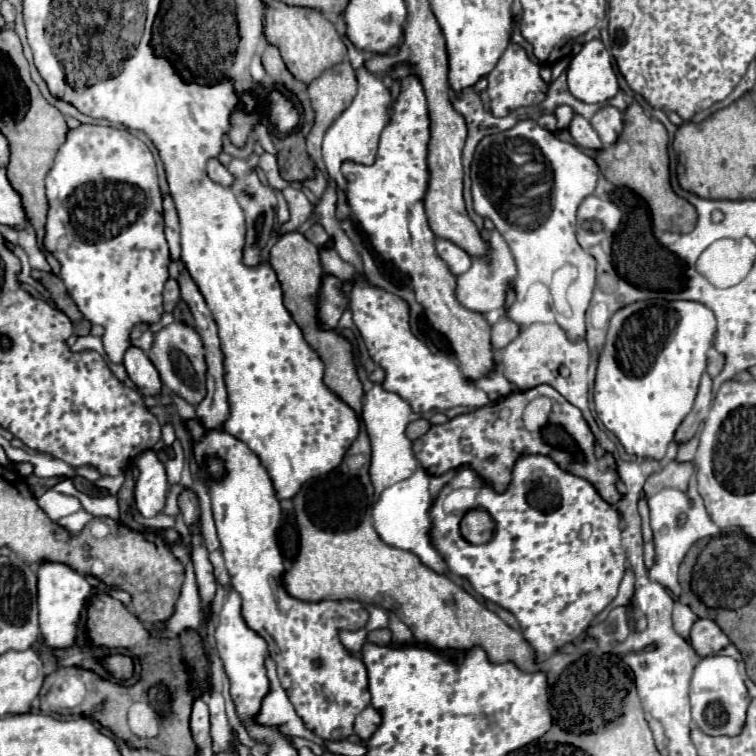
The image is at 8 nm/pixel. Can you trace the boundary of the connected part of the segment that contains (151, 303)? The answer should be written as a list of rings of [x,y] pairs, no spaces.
[[[80,125],[76,129],[70,129],[66,135],[64,145],[58,149],[58,155],[54,159],[54,165],[46,177],[46,195],[48,195],[48,221],[46,221],[46,235],[44,235],[44,247],[46,251],[50,251],[58,263],[60,263],[60,279],[66,283],[68,293],[72,295],[74,303],[78,305],[80,313],[96,325],[104,327],[104,349],[106,355],[110,357],[112,363],[122,363],[122,357],[126,353],[126,349],[132,345],[130,341],[130,331],[136,323],[158,323],[164,315],[162,309],[162,291],[164,291],[164,283],[168,281],[168,265],[170,265],[170,253],[168,253],[168,245],[166,245],[166,237],[164,237],[164,217],[162,217],[162,193],[160,193],[160,185],[158,185],[158,173],[156,173],[156,163],[154,163],[154,155],[150,153],[150,149],[146,147],[146,143],[142,143],[138,137],[134,137],[132,133],[128,133],[126,129],[116,129],[116,127],[106,127],[106,125]]]

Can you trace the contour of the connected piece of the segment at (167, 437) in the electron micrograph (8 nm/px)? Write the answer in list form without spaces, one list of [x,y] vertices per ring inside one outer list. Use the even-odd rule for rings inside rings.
[[[166,423],[162,426],[162,440],[168,449],[169,458],[174,457],[172,444],[176,440],[176,435],[173,426],[170,423]]]

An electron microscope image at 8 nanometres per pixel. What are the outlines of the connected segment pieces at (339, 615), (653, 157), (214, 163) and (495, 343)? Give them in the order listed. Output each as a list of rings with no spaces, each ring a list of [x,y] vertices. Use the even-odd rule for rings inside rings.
[[[188,421],[186,429],[194,437],[194,455],[198,463],[202,463],[204,455],[216,455],[226,463],[226,477],[222,483],[218,481],[206,481],[210,487],[212,497],[212,509],[214,509],[214,521],[218,529],[218,539],[222,545],[222,555],[226,569],[230,573],[232,589],[238,591],[242,599],[242,617],[248,623],[252,631],[256,631],[260,637],[266,639],[270,657],[276,661],[278,667],[278,679],[282,687],[288,691],[290,701],[294,703],[296,713],[304,721],[304,725],[314,731],[324,741],[332,739],[348,739],[354,733],[354,719],[360,711],[364,711],[370,705],[370,693],[368,693],[368,677],[364,663],[348,653],[348,649],[342,645],[338,631],[340,629],[360,629],[368,621],[368,611],[364,603],[342,599],[342,601],[322,601],[322,603],[304,603],[294,597],[290,597],[282,587],[282,555],[276,541],[276,529],[280,525],[282,509],[272,485],[272,479],[264,465],[260,463],[258,455],[240,439],[228,435],[226,431],[204,431],[198,421]],[[320,659],[322,667],[314,669],[314,661]]]
[[[634,101],[628,105],[628,109],[624,111],[624,131],[618,137],[618,143],[614,143],[608,149],[596,149],[596,151],[588,151],[602,175],[614,183],[614,185],[622,185],[628,187],[632,191],[636,191],[642,199],[646,199],[650,213],[652,213],[652,221],[654,227],[660,231],[674,231],[674,233],[690,233],[696,225],[696,209],[682,197],[678,197],[672,189],[670,189],[670,173],[668,173],[668,135],[666,129],[660,121],[650,119],[642,107]],[[626,143],[630,147],[628,155],[618,159],[616,157],[616,145]]]
[[[210,159],[208,161],[208,177],[224,187],[232,187],[232,183],[236,181],[236,177],[218,161],[218,159]]]
[[[502,317],[494,327],[492,327],[492,347],[496,351],[504,349],[514,337],[518,335],[518,325],[510,321],[508,317]]]

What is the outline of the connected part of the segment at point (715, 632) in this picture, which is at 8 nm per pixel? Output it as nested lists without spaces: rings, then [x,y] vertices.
[[[698,619],[690,629],[690,645],[700,657],[714,655],[728,643],[728,637],[712,619]]]

